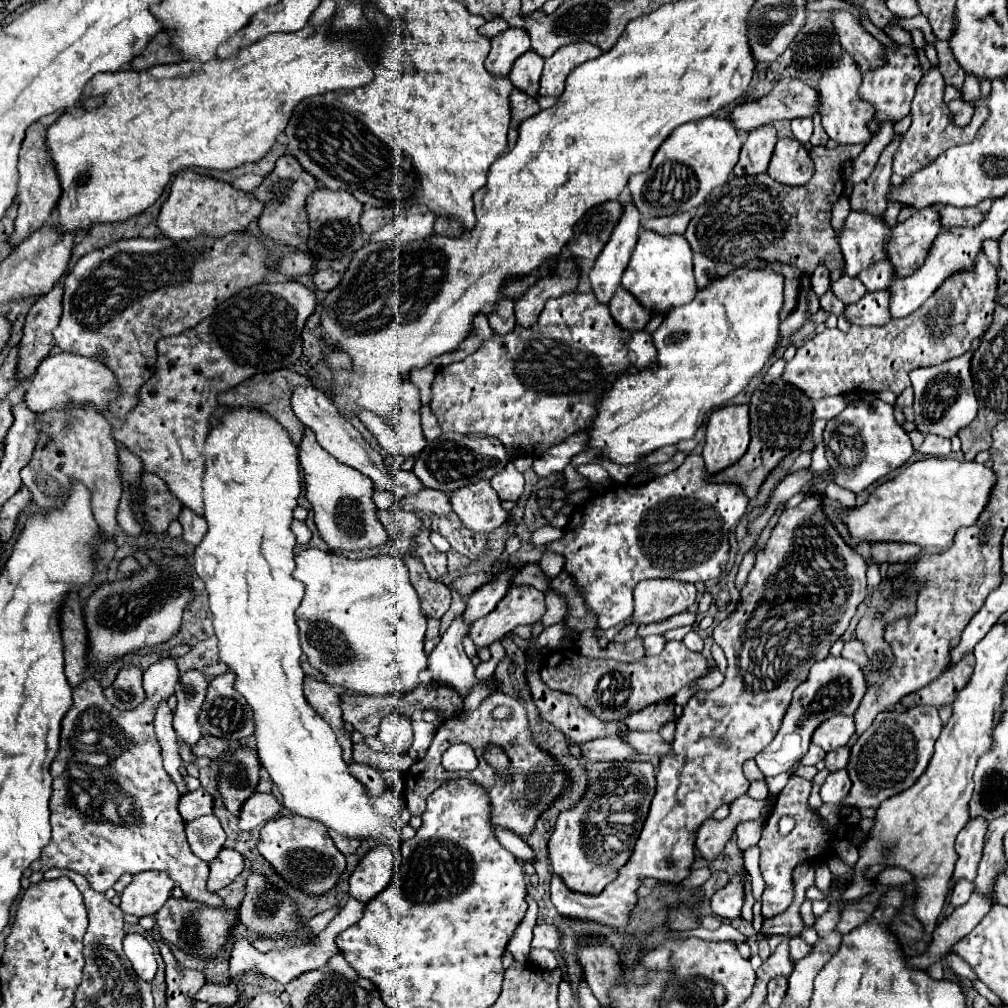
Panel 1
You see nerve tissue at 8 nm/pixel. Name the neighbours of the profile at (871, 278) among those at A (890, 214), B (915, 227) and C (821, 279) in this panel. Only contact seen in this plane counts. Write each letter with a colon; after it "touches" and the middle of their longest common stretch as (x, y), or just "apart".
A: apart
B: touches (893, 267)
C: apart

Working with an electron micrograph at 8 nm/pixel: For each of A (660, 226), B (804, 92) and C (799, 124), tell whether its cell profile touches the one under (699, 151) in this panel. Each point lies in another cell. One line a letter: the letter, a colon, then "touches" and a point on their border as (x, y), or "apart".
A: touches (666, 215)
B: touches (734, 125)
C: apart

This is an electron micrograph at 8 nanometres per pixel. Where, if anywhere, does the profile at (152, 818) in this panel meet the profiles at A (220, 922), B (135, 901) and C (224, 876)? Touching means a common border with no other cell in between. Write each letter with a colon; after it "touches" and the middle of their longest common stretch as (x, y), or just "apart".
A: touches (202, 902)
B: touches (157, 870)
C: touches (206, 881)

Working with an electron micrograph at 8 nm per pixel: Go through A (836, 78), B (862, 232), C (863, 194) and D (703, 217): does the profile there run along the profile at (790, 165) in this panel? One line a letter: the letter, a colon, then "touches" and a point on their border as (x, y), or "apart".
A: apart
B: apart
C: apart
D: touches (795, 185)

